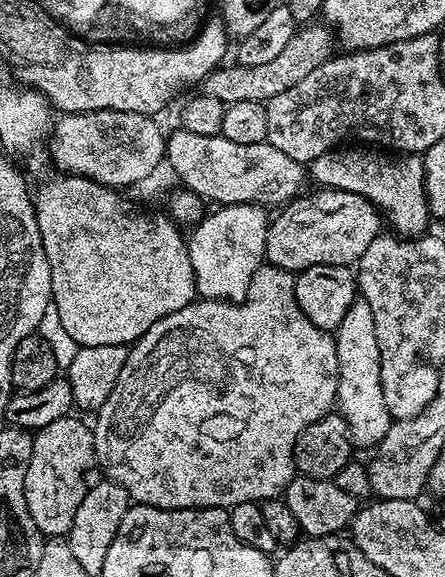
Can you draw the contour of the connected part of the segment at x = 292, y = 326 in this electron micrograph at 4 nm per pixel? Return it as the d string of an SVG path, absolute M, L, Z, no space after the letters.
M269 262L263 263L262 267L256 269L252 274L252 280L246 290L245 300L235 302L233 300L195 299L193 304L184 306L184 310L176 310L176 314L168 314L168 318L160 318L160 322L153 324L139 340L134 341L132 347L126 353L124 370L120 370L120 378L116 378L116 386L112 386L112 394L108 394L108 402L104 402L104 406L98 408L92 420L94 458L97 467L102 467L101 475L105 477L105 479L112 481L113 484L119 484L134 504L147 504L148 506L156 506L157 508L224 508L229 510L240 502L265 502L281 497L283 493L285 493L286 487L290 485L291 480L293 480L296 475L294 466L296 438L300 438L300 434L305 428L312 426L312 422L316 422L321 416L327 415L327 413L335 407L338 398L338 359L336 358L334 336L331 335L331 333L320 330L316 326L312 326L312 322L308 322L304 310L300 310L300 306L296 302L294 277L295 273L286 272L283 268L278 268L275 264Z

